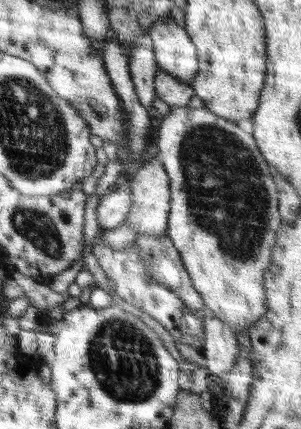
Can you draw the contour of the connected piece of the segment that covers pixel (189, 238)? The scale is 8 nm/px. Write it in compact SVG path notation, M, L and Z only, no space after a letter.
M188 105L172 106L170 114L166 115L166 117L157 117L156 123L155 128L156 135L158 136L159 150L156 157L165 168L166 174L170 179L171 199L169 202L167 235L171 238L176 251L181 256L184 269L186 269L190 276L190 281L192 281L192 287L202 297L208 313L222 321L229 328L229 332L234 332L235 334L236 331L244 331L246 333L250 325L254 325L254 323L260 321L268 313L266 294L264 294L264 273L270 268L270 251L272 251L273 244L275 244L276 233L280 225L279 194L276 183L272 178L269 164L264 160L263 154L259 151L253 135L240 129L237 123L220 118L205 107L194 109Z

